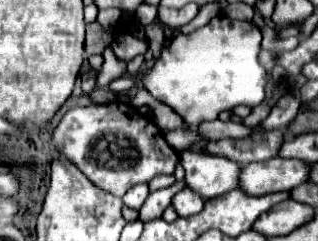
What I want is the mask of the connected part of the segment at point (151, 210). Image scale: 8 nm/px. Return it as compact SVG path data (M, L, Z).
M175 182L169 188L163 188L163 190L157 190L157 192L149 194L147 200L145 200L145 204L139 210L141 222L145 224L145 222L161 218L161 214L165 212L165 208L171 204L169 198L173 198L173 194L177 194L177 190L183 190L183 186L185 186L185 182Z

